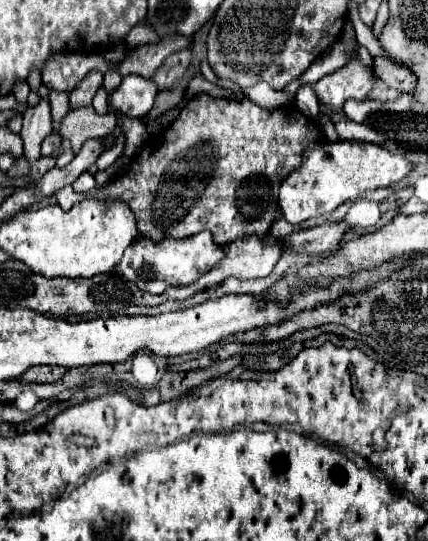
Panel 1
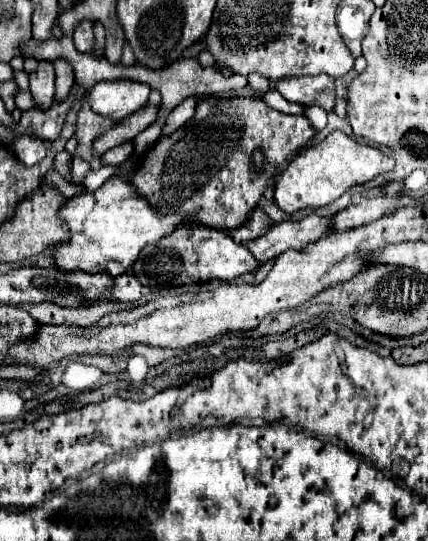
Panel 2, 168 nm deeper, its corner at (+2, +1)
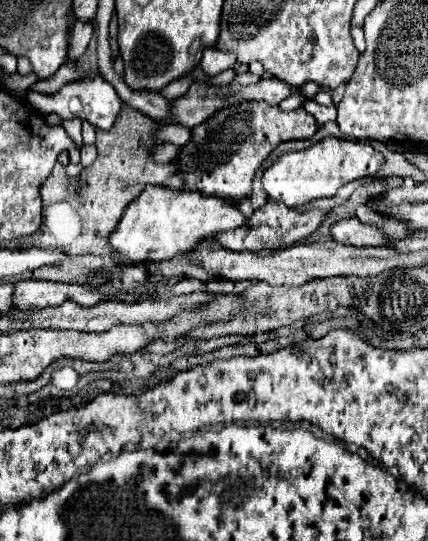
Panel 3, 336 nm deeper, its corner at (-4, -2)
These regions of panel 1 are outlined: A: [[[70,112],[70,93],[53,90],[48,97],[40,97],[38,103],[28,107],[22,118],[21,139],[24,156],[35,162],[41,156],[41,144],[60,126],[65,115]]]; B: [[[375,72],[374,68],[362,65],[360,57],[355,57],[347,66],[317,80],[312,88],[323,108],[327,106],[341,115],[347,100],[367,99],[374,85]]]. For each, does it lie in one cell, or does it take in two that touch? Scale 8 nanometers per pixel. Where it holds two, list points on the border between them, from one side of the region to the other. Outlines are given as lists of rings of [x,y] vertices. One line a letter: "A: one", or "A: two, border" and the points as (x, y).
A: two, border (48, 96), (52, 124), (55, 127)
B: one

